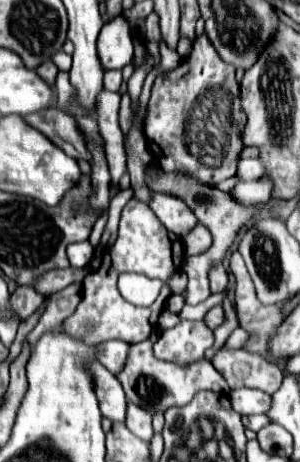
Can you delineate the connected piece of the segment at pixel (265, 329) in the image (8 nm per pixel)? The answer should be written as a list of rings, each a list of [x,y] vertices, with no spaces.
[[[233,251],[233,253],[231,253],[229,269],[231,269],[231,273],[233,273],[233,275],[235,275],[235,279],[237,279],[235,303],[237,303],[239,325],[241,325],[243,329],[247,329],[247,331],[255,333],[255,335],[247,341],[247,345],[245,345],[243,349],[247,349],[247,351],[251,351],[251,353],[259,353],[259,355],[263,355],[263,357],[271,359],[271,357],[269,357],[269,353],[267,353],[267,339],[269,339],[269,335],[275,331],[275,327],[283,321],[283,319],[281,319],[281,303],[279,303],[279,305],[261,305],[261,303],[255,299],[255,295],[253,295],[253,281],[251,281],[251,277],[249,277],[247,269],[245,269],[245,261],[243,261],[243,257],[241,257],[237,251]]]

